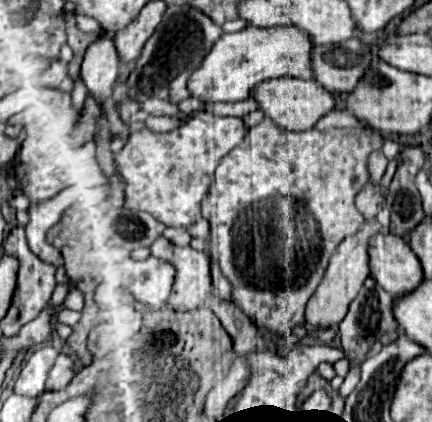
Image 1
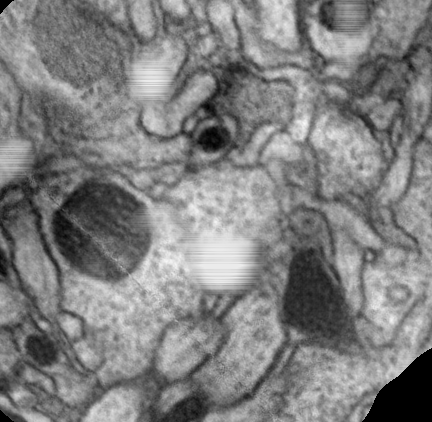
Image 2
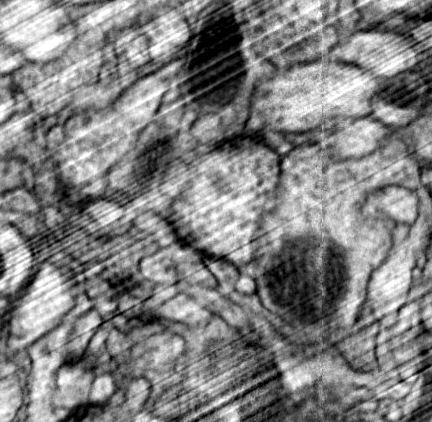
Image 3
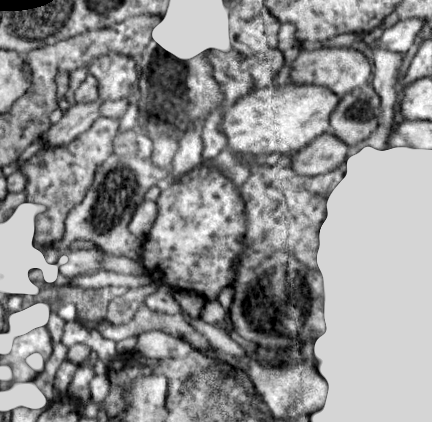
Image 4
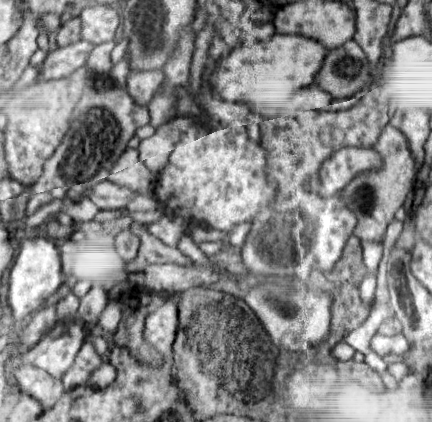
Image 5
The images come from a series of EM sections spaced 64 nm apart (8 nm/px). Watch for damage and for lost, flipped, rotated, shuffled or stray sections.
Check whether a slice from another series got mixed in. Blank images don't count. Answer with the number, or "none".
none

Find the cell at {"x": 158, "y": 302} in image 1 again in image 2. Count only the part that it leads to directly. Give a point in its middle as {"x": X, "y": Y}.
{"x": 165, "y": 119}

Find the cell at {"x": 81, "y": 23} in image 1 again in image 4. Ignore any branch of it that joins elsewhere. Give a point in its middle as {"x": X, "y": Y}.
{"x": 88, "y": 92}

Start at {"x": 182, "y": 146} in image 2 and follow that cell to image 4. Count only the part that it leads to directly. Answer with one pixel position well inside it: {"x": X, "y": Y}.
{"x": 163, "y": 301}

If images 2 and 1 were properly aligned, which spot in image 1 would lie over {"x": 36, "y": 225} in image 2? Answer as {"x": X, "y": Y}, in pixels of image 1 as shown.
{"x": 318, "y": 295}

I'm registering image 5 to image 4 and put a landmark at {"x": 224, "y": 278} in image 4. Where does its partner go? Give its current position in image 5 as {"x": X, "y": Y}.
{"x": 232, "y": 214}

